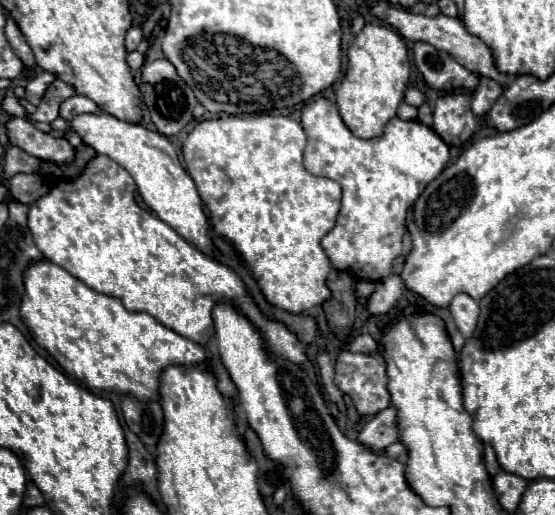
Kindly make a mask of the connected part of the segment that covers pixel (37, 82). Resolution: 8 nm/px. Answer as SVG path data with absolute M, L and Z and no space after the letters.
M38 73L38 75L34 75L34 77L30 79L30 83L26 85L26 99L28 99L30 103L38 105L40 99L42 99L42 95L44 95L44 91L46 91L46 85L52 83L54 79L56 79L56 77L54 77L52 73Z

